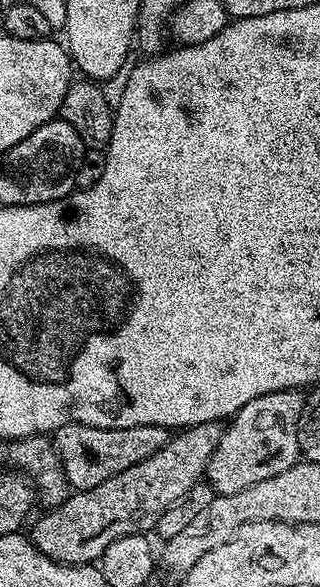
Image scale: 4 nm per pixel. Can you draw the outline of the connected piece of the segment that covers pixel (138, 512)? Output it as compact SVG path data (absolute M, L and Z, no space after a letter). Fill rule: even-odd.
M208 421L198 425L186 425L184 429L174 432L166 445L159 447L155 455L147 455L143 463L135 463L135 467L127 467L127 471L119 471L111 479L99 483L99 487L91 487L70 492L67 503L42 512L37 522L34 520L31 540L33 546L43 555L55 559L64 565L88 565L100 562L103 551L115 543L115 539L123 539L127 533L145 533L156 530L159 515L170 509L174 503L181 501L205 477L205 468L209 466L215 447L219 447L219 439L223 432L222 422Z

